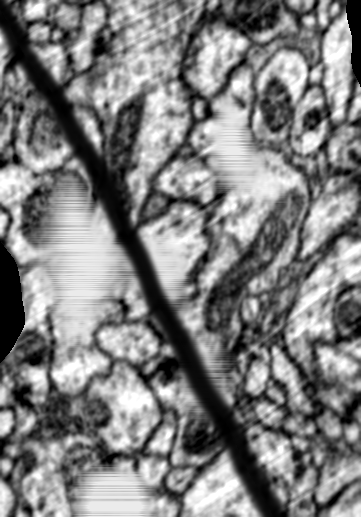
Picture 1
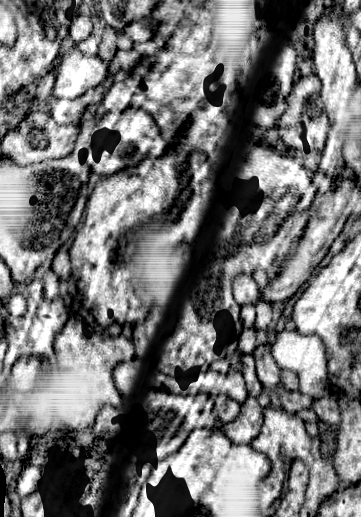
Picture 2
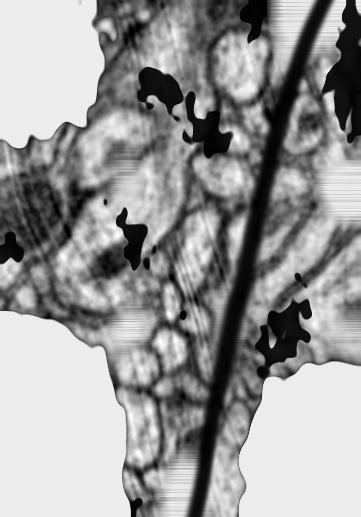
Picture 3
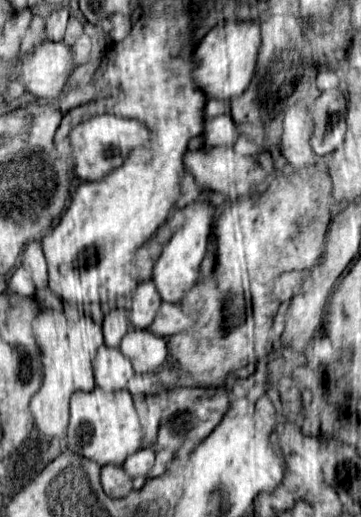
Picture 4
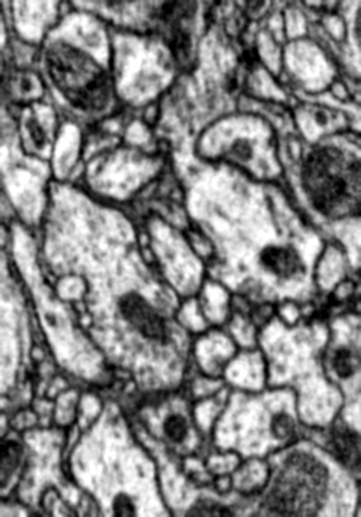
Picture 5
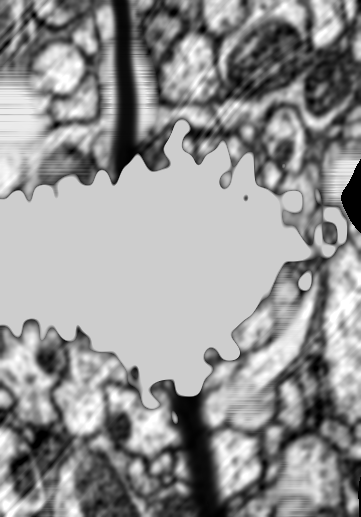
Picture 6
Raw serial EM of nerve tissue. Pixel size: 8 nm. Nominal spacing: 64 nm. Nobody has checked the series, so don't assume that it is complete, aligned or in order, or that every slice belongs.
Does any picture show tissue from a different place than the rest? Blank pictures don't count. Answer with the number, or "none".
none

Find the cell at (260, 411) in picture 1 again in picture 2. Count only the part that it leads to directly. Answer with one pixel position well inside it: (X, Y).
(294, 402)

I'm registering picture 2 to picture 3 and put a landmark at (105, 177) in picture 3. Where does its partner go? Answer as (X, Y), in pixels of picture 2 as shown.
(121, 164)

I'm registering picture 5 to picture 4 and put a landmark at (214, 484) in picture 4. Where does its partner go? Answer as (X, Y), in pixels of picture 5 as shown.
(133, 500)

